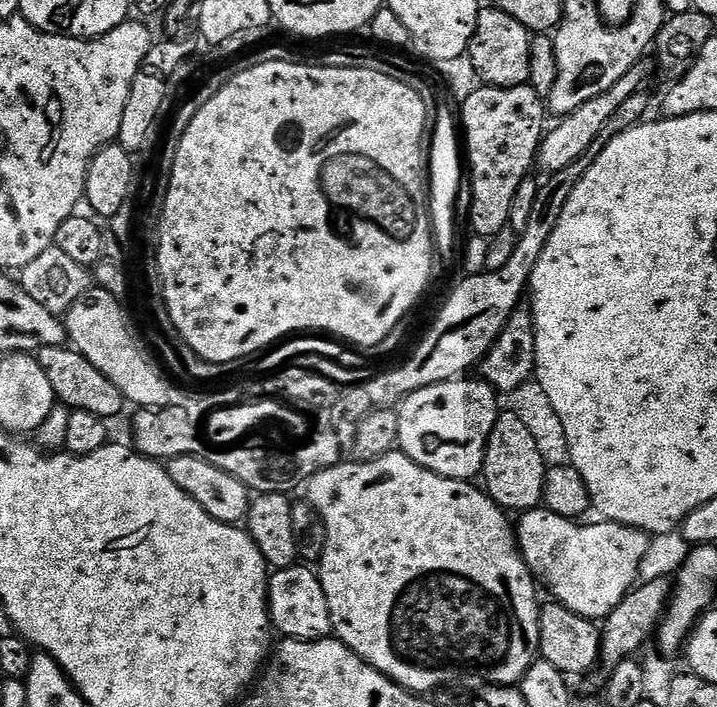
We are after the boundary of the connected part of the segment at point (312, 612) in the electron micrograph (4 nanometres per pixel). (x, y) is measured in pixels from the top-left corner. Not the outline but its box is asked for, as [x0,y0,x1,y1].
[268,566,333,640]

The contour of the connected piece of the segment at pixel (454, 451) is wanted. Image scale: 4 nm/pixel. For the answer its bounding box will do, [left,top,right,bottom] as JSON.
[398,378,502,481]

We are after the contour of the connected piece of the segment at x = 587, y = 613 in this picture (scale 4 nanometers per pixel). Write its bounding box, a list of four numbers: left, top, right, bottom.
[516,506,650,622]

